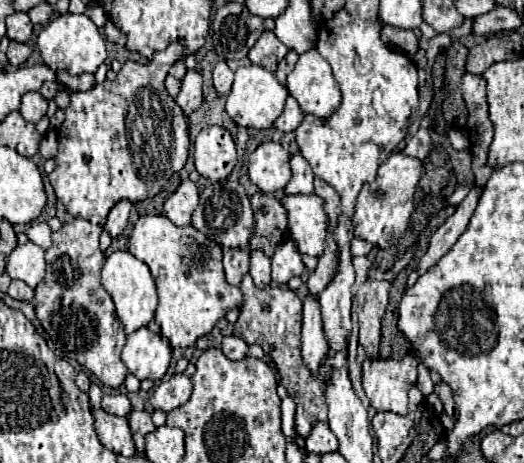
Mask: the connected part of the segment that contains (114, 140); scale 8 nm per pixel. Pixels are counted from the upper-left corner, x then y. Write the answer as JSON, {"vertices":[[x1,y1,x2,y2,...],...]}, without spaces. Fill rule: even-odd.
{"vertices":[[176,41,170,43,168,49,154,53,154,57,148,63,124,63,114,81,106,79,104,83,94,85,90,91,72,93,70,107,66,109,66,119,58,129,56,169,48,175,56,191,56,197,64,203,70,215,88,219,90,223,104,225,106,215,114,207,114,203,118,203,120,199,130,199,132,203,136,203,158,195,158,191,164,187,170,175,184,167,190,145,188,123,182,111,176,107,176,101,168,95,164,87,168,69,178,59,182,59,182,45],[126,129,136,129,136,165,126,137]]}

